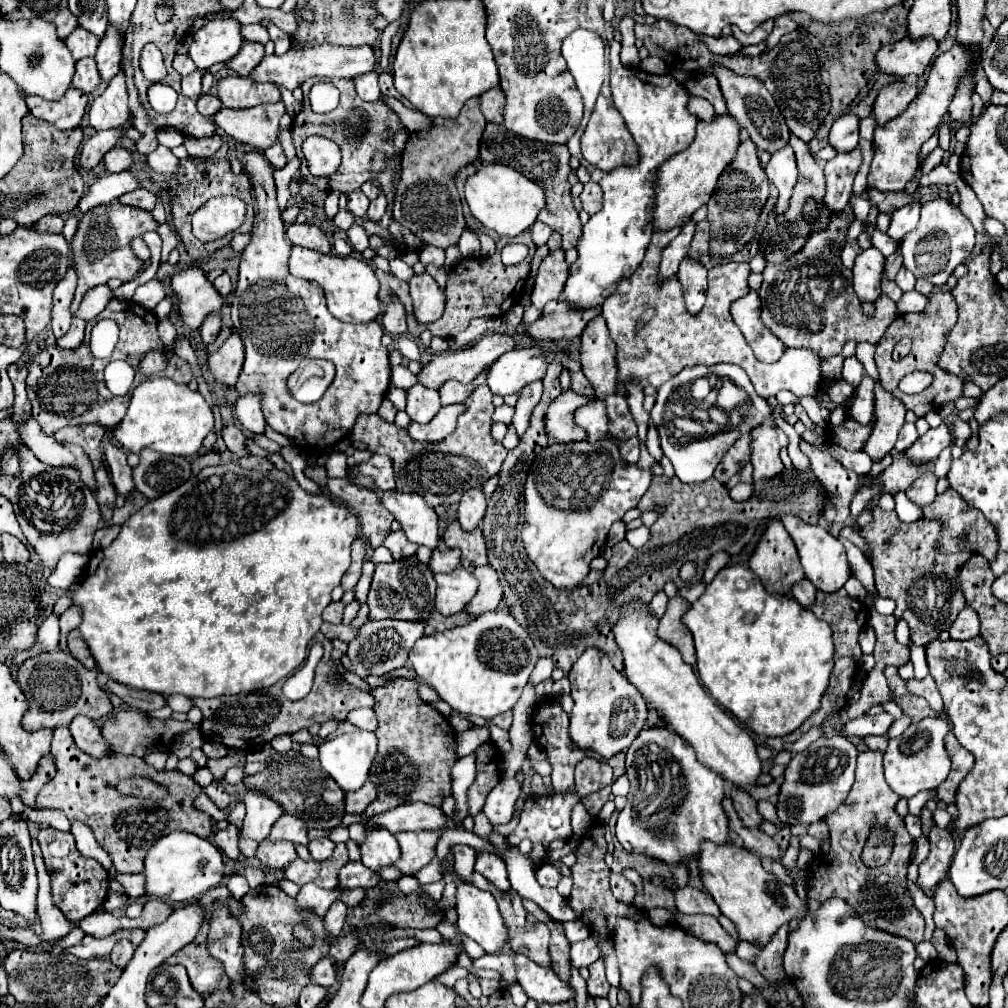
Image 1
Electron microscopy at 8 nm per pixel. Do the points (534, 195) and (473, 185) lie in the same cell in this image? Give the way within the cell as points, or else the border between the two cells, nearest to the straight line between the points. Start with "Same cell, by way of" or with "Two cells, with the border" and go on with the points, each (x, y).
Same cell, by way of (503, 203)

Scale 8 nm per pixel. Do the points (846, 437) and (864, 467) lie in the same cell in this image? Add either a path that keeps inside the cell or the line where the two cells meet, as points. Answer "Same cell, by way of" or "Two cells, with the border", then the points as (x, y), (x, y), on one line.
Two cells, with the border (831, 443), (833, 445), (837, 445), (837, 447), (841, 449), (846, 449), (849, 451), (858, 451), (863, 449)

